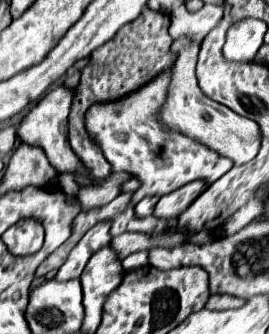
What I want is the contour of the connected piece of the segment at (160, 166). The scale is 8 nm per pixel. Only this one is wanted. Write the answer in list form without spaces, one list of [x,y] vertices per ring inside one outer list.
[[[171,69],[155,77],[155,81],[147,83],[139,91],[113,103],[97,103],[87,111],[87,131],[95,137],[95,141],[99,141],[103,155],[113,165],[113,171],[135,173],[135,177],[143,183],[135,191],[133,203],[147,195],[167,195],[197,179],[203,179],[207,185],[211,185],[233,167],[229,159],[213,153],[197,141],[179,133],[167,133],[161,127],[157,113],[167,93],[169,75]]]

